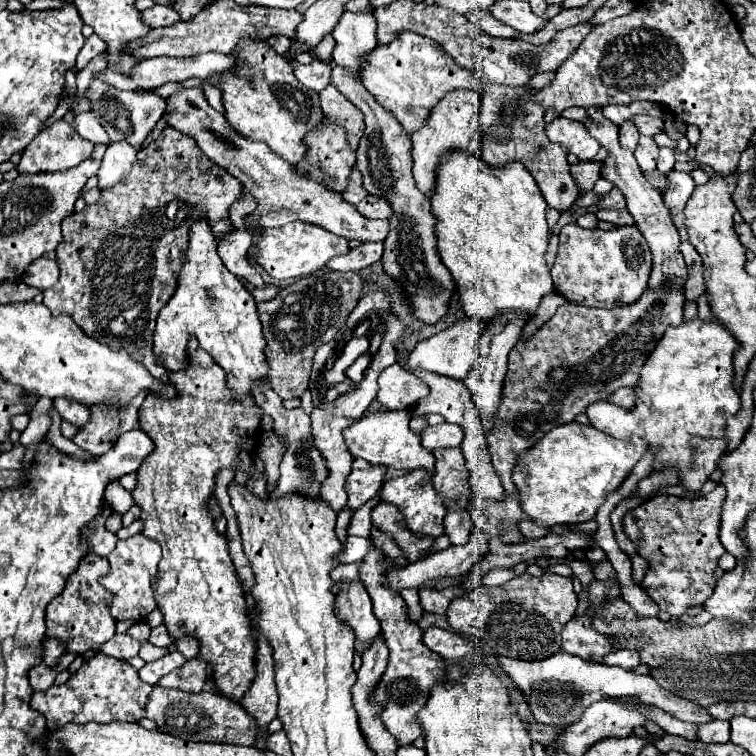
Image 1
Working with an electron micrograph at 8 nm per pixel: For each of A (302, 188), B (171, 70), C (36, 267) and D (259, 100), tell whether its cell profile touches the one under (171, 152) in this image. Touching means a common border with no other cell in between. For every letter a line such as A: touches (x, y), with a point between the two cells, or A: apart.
A: touches (206, 155)
B: apart
C: touches (59, 275)
D: apart

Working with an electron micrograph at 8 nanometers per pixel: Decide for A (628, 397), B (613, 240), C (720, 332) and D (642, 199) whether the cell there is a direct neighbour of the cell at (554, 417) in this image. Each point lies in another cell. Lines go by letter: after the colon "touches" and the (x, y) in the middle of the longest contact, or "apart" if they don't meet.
A: touches (619, 389)
B: touches (607, 309)
C: touches (654, 348)
D: touches (666, 282)

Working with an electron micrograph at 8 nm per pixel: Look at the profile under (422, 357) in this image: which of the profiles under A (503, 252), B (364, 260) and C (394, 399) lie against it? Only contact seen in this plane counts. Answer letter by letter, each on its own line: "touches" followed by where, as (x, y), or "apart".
A: touches (478, 318)
B: apart
C: touches (407, 368)

